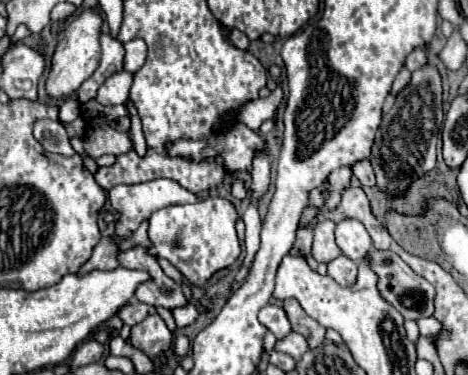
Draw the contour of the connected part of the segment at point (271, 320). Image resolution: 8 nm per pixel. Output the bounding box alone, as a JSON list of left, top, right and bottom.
[259,305,291,339]

